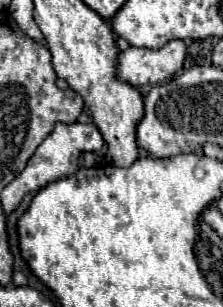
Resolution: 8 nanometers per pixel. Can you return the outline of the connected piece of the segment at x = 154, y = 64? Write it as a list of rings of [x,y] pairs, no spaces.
[[[170,41],[160,51],[130,47],[118,53],[116,79],[130,83],[132,87],[170,81],[174,73],[182,69],[184,59],[186,59],[184,41]]]

